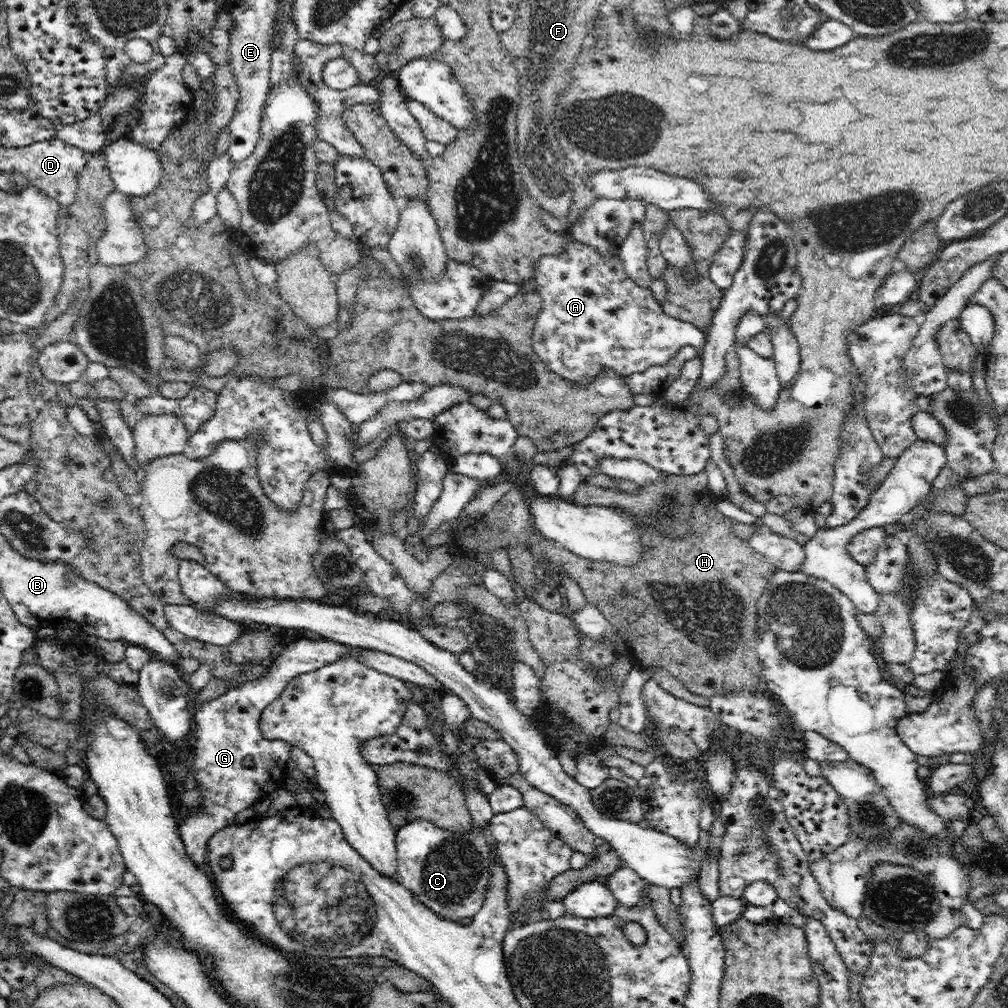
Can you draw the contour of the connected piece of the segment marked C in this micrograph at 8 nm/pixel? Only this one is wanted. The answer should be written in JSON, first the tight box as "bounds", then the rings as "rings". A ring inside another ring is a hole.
{"bounds":[395,807,574,925],"rings":[[[525,807],[496,813],[486,828],[474,824],[469,831],[449,831],[439,828],[428,820],[412,820],[396,831],[395,846],[397,847],[396,872],[397,881],[416,894],[437,916],[453,922],[465,917],[474,917],[482,908],[488,896],[490,884],[490,862],[494,855],[504,867],[507,874],[507,907],[513,925],[539,920],[542,912],[542,894],[548,890],[548,884],[559,874],[570,870],[570,859],[574,854],[572,848],[563,842],[556,833],[548,830],[534,812]]]}

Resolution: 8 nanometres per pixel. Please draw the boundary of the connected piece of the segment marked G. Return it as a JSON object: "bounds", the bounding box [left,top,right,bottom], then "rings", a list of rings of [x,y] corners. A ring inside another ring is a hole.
{"bounds":[179,638,442,872],"rings":[[[301,638],[285,645],[280,654],[266,665],[266,674],[228,689],[222,696],[192,704],[196,728],[194,746],[190,758],[192,776],[199,783],[203,797],[202,809],[189,813],[179,831],[188,853],[198,868],[208,872],[204,862],[210,837],[220,829],[235,823],[235,816],[241,811],[254,807],[261,799],[286,786],[288,774],[286,761],[290,758],[292,745],[282,739],[266,740],[259,729],[260,714],[268,704],[280,696],[290,679],[299,674],[318,670],[324,663],[334,662],[340,657],[356,657],[368,667],[395,676],[400,680],[414,682],[425,690],[437,692],[442,689],[438,680],[418,664],[392,656],[387,652],[362,649],[342,644],[332,639],[311,640]]]}

